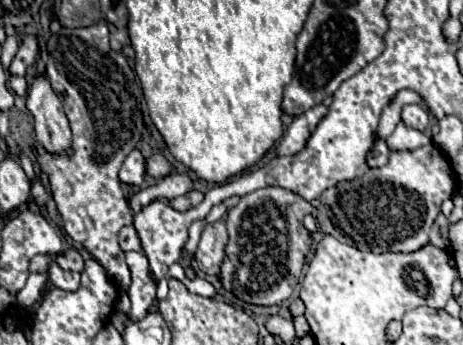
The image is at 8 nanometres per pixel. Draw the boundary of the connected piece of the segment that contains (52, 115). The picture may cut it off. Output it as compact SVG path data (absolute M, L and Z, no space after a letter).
M36 78L26 96L26 108L34 116L36 140L50 154L72 156L72 130L58 96L46 78Z

